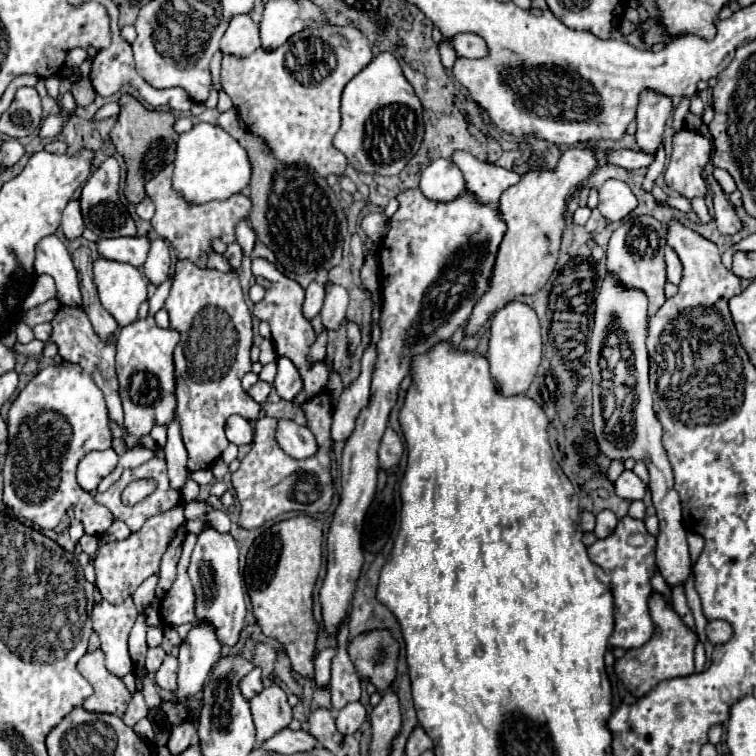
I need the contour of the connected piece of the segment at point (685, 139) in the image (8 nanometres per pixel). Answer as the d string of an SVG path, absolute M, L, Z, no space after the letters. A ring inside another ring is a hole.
M682 128L678 134L674 134L672 158L664 172L666 186L682 194L684 198L706 196L708 186L702 178L702 170L710 162L710 156L710 140L706 140L702 134L688 132L686 128Z

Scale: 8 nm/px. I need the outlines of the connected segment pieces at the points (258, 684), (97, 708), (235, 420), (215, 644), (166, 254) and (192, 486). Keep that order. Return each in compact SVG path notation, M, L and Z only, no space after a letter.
M254 668L252 672L248 672L248 674L240 680L238 688L240 688L240 694L242 694L246 700L250 700L252 696L256 696L256 692L260 692L260 688L264 688L264 686L262 686L260 668Z
M102 650L86 652L76 668L94 688L94 694L84 700L82 708L88 712L108 712L122 718L132 694L126 690L124 682L118 676L112 676L106 670Z
M230 416L226 422L226 438L236 444L250 444L252 442L252 426L248 420L244 420L242 416Z
M198 624L190 630L184 644L179 648L178 688L174 698L192 696L204 688L204 680L212 670L220 654L220 642L208 624Z
M156 238L150 244L150 254L148 254L148 260L146 260L142 272L154 286L160 286L170 276L170 266L172 266L170 246L166 240Z
M190 478L190 480L184 484L184 488L182 488L184 502L186 502L186 504L188 504L188 502L194 502L194 500L198 498L198 494L200 494L200 486Z

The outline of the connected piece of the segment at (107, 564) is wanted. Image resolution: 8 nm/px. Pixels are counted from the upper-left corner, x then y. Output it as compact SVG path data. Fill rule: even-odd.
M178 504L176 508L162 512L160 516L152 516L144 528L140 532L134 532L128 540L122 542L112 542L112 544L104 544L98 546L98 538L96 536L88 536L84 534L80 540L80 546L86 554L96 552L98 558L94 562L94 570L96 570L96 586L100 588L100 594L104 600L112 602L112 604L122 604L128 596L134 594L134 590L148 578L152 576L152 572L158 572L160 568L160 558L166 552L166 546L170 542L172 532L176 530L176 526L180 526L182 522L186 522L184 518L184 508Z

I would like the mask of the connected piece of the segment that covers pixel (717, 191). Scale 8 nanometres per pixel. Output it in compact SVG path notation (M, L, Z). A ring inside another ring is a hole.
M708 176L708 186L710 186L710 194L714 198L714 220L718 224L718 230L722 234L736 234L742 228L742 224L736 216L734 206L726 198L726 194L722 192L722 188L714 176Z

